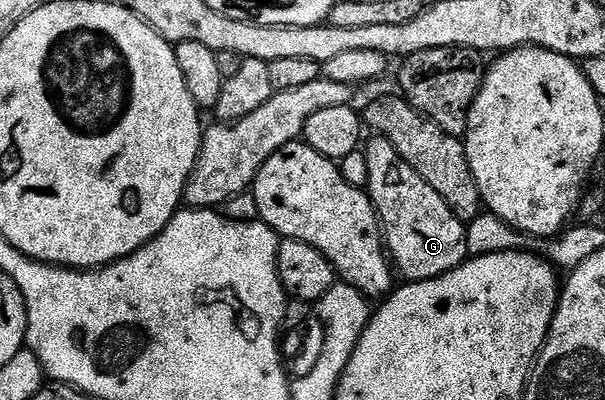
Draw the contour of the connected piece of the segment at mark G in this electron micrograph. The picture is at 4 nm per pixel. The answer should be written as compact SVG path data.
M375 133L366 140L365 161L369 161L369 181L365 190L379 217L394 270L398 274L400 271L404 280L420 283L441 277L462 265L469 255L467 229L464 220L456 217L441 193L426 183L413 165L403 160L384 135Z

